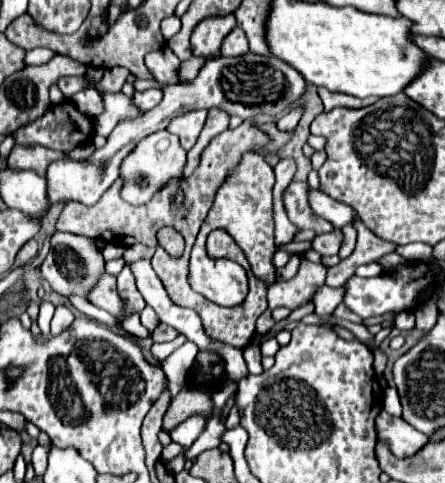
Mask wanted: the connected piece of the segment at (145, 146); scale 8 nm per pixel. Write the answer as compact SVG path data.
M169 131L153 133L151 137L143 139L137 149L123 161L121 165L121 177L125 179L125 187L121 191L121 197L133 205L141 205L149 201L169 179L181 177L185 167L185 149L181 147L177 135Z

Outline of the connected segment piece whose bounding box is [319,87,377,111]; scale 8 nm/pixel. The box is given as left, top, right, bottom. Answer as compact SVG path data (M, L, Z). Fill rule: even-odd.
M319 87L319 97L325 105L325 111L331 111L333 107L349 107L349 109L357 109L357 107L367 107L369 103L377 101L373 97L369 99L357 99L357 97L349 97L349 95L343 95L343 93L331 93L331 91L325 91L323 87Z

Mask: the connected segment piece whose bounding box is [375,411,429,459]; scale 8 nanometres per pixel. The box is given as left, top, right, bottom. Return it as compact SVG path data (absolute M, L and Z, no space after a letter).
M385 411L377 415L375 429L377 439L383 441L391 449L391 453L399 459L415 455L429 441L427 435L409 427L409 423L405 423L401 417L391 417Z

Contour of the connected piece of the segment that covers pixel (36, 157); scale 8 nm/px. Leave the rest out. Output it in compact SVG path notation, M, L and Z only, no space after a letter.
M17 143L9 155L9 167L31 169L39 175L45 175L49 163L57 161L57 159L67 159L67 155L47 149L47 147L25 147L25 145Z

